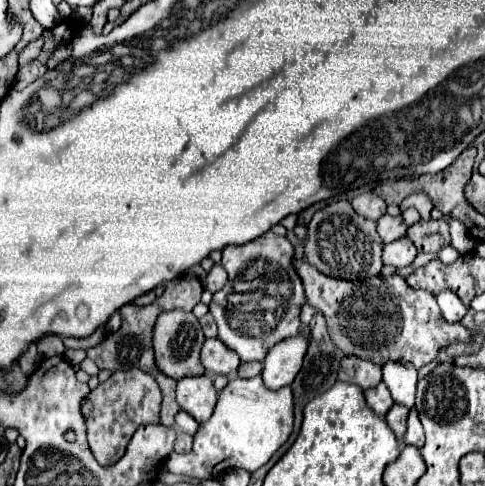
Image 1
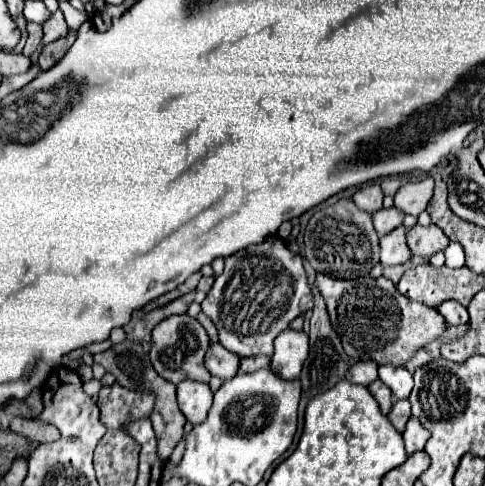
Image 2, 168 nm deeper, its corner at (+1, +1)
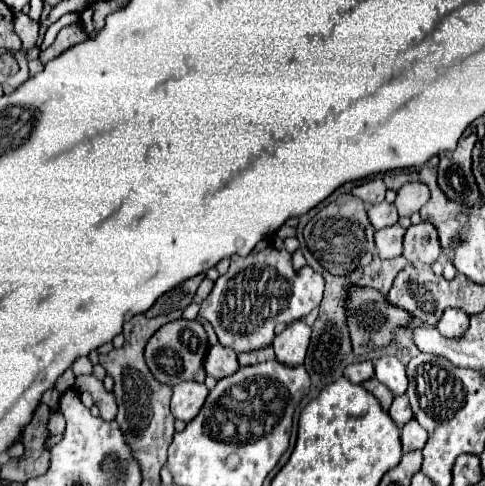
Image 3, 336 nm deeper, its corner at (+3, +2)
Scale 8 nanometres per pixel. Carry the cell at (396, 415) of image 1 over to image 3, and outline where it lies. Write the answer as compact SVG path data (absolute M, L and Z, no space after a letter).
M406 394L396 396L388 412L390 412L390 418L394 420L394 424L398 428L402 428L412 418L412 410L410 410L410 404L408 404L408 396Z

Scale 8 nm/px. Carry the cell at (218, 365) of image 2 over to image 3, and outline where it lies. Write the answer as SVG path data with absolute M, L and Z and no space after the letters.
M216 344L208 350L208 356L204 360L204 368L206 368L208 376L214 376L216 380L232 376L234 372L238 372L236 352L230 348L224 348L222 344Z

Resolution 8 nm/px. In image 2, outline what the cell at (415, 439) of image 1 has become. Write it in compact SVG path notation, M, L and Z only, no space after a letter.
M412 417L412 419L408 421L408 425L406 425L402 437L404 437L404 443L406 443L408 455L412 455L412 453L424 449L424 445L426 445L430 433L420 425L420 421L418 421L416 417Z

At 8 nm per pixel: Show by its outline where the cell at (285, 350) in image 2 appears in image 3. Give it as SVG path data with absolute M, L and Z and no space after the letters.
M302 320L288 324L288 328L282 334L278 334L272 342L276 360L284 366L300 366L308 350L310 332L310 326L306 326Z

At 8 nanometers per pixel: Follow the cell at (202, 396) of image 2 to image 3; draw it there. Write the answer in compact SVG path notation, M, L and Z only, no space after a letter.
M180 382L174 386L174 394L172 394L172 414L178 420L190 422L198 416L206 396L208 396L208 388L200 382Z

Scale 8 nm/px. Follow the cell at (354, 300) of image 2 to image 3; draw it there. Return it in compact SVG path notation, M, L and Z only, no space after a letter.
M348 286L346 288L346 310L348 310L346 324L348 324L348 332L352 340L352 350L356 356L362 356L374 348L388 346L396 330L406 328L408 324L416 322L416 318L408 310L400 310L400 306L394 306L386 298L386 294L374 288L366 288L366 286Z

